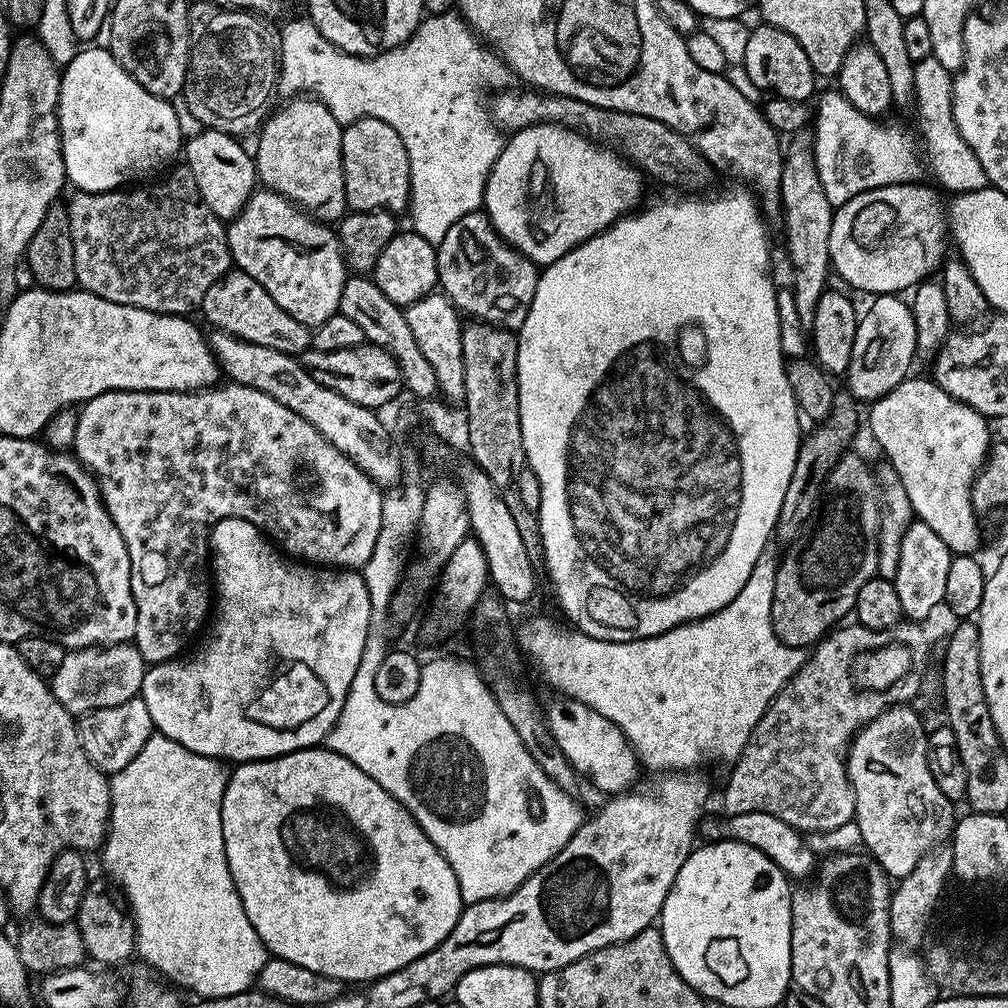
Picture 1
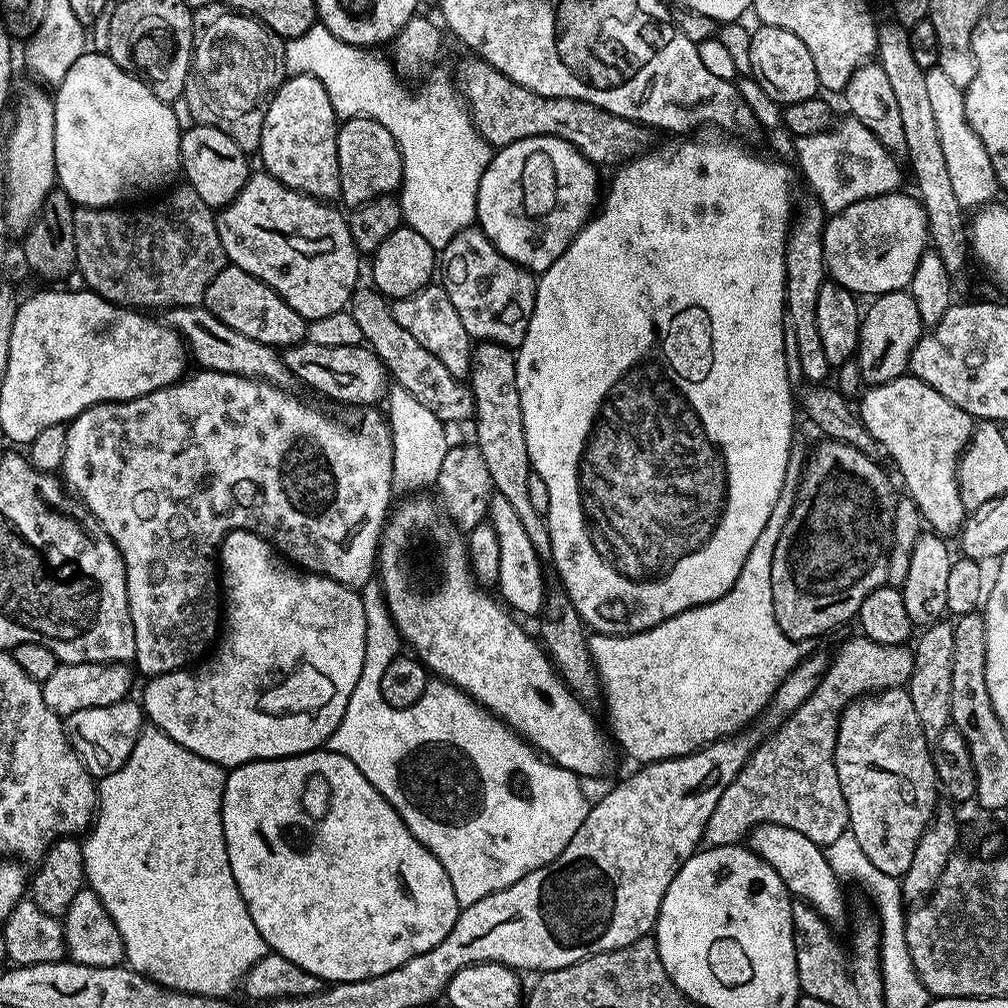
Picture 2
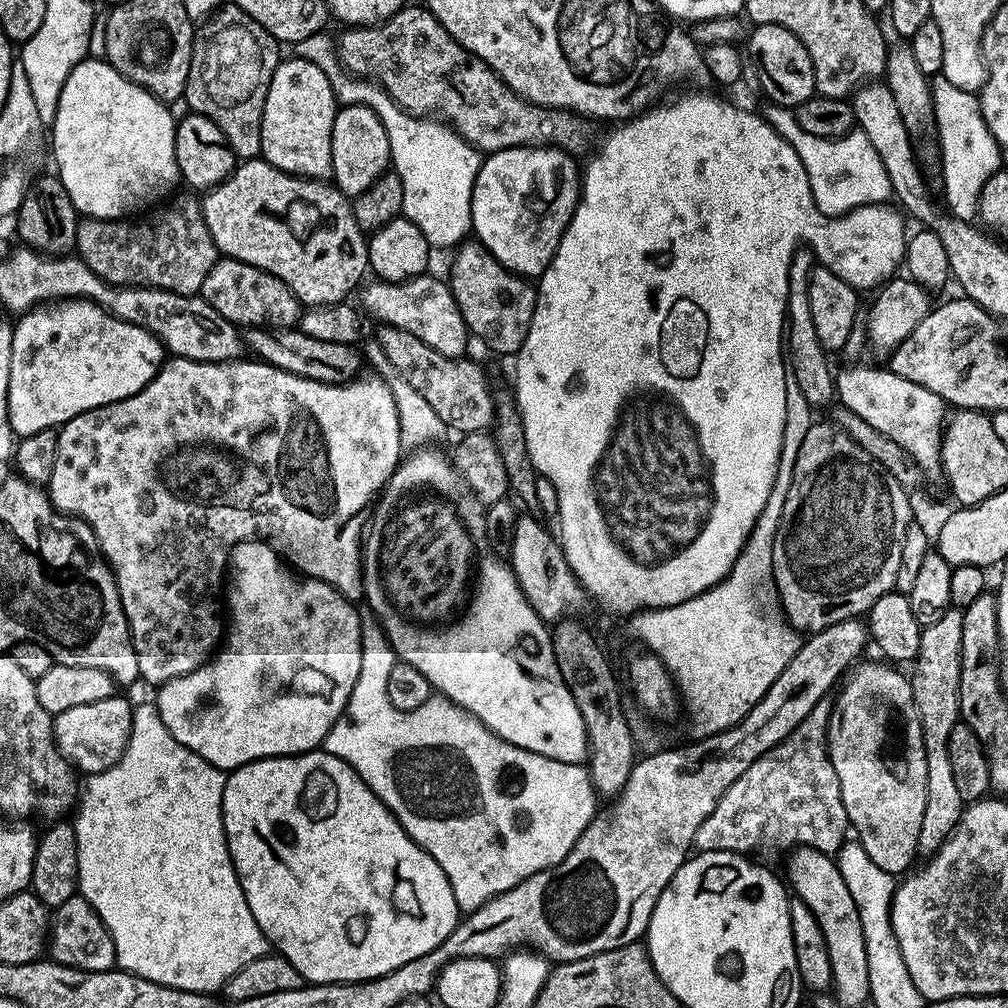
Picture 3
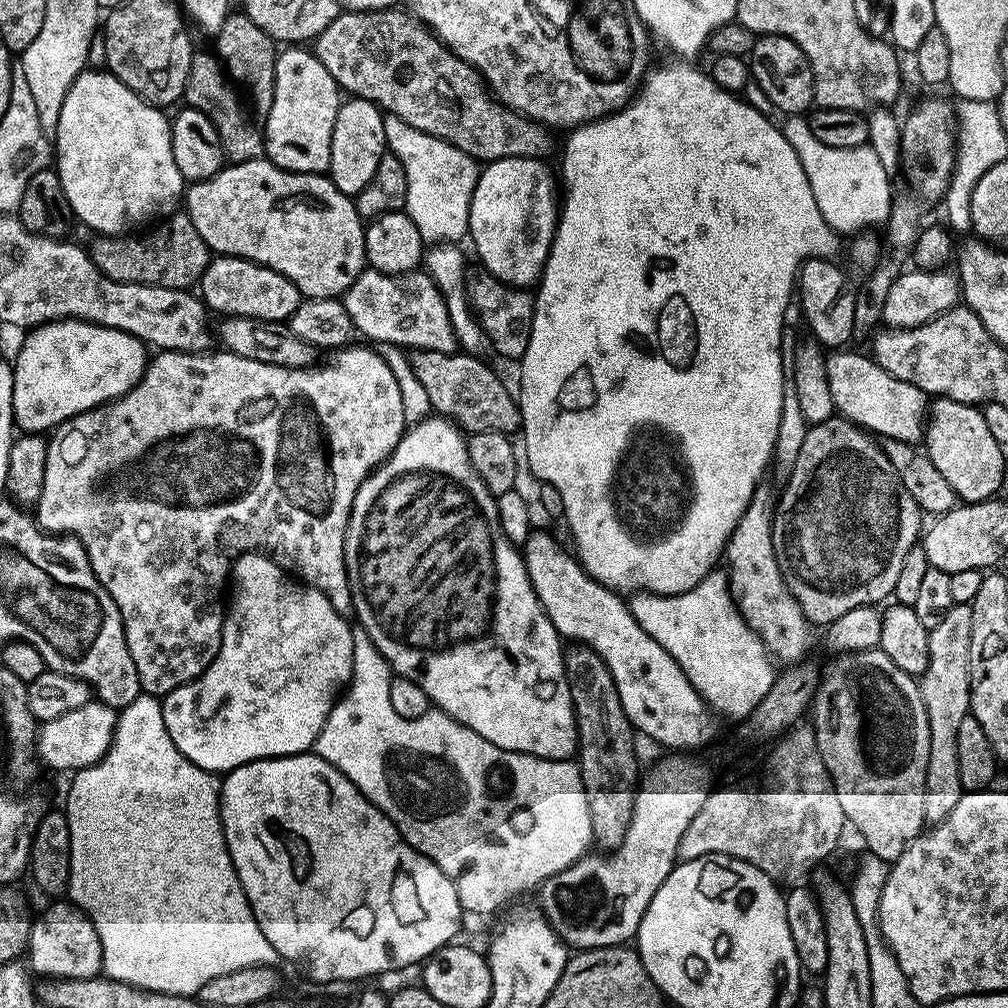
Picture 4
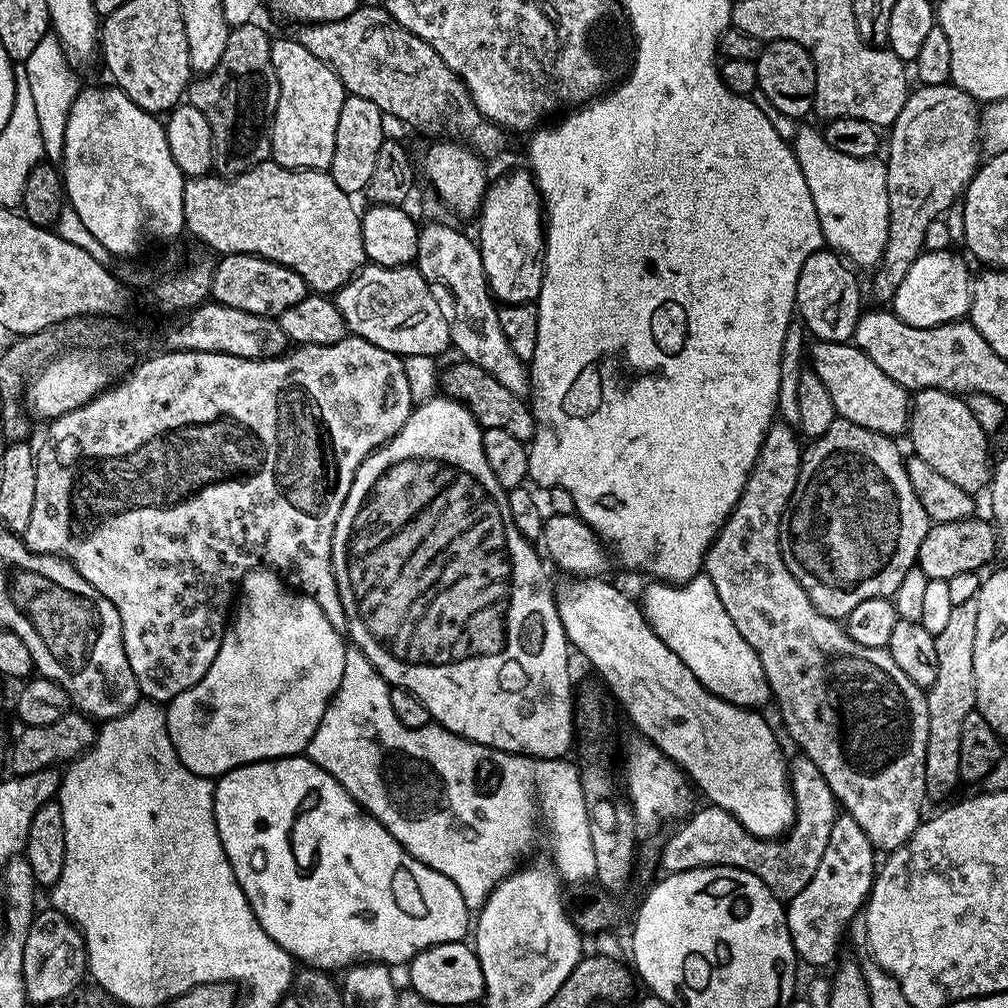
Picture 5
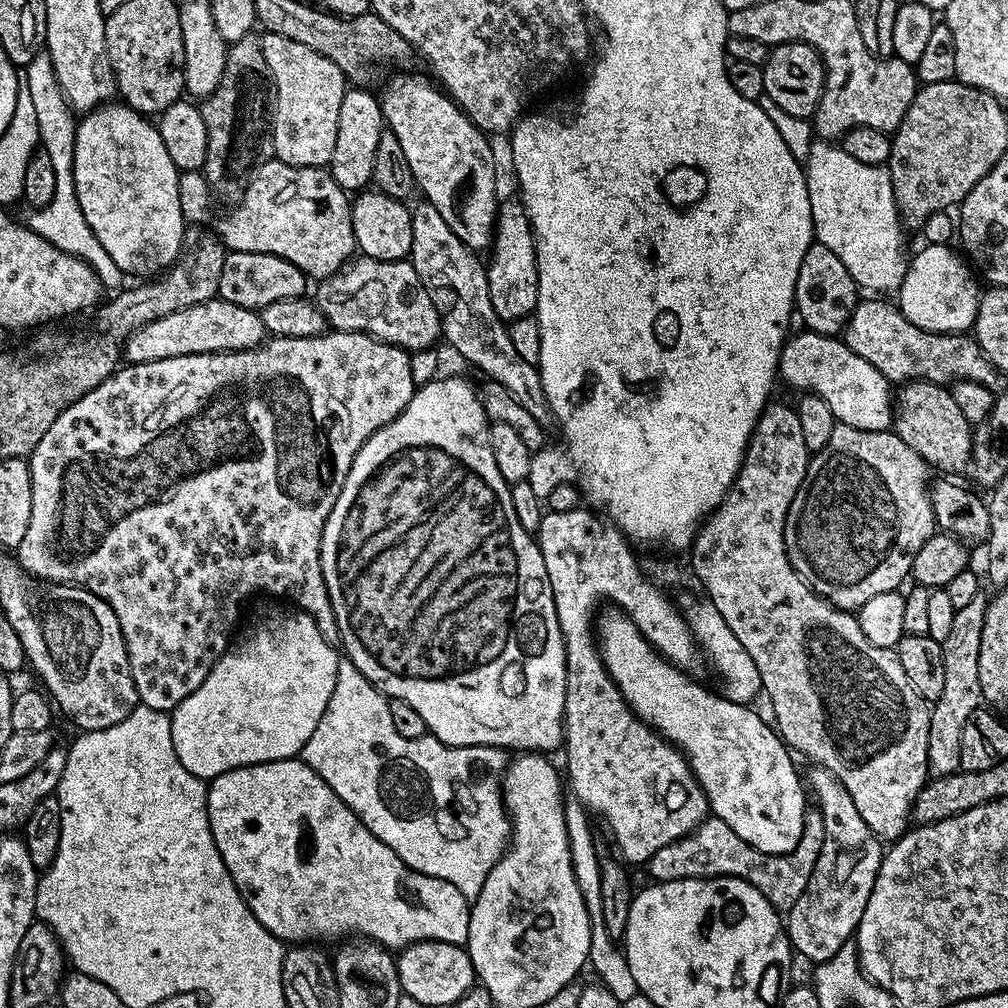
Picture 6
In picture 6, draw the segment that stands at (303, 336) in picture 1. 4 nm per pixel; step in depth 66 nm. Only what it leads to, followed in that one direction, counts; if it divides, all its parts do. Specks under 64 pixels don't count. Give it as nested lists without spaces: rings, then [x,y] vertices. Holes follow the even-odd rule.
[[[229,251],[222,262],[222,278],[218,278],[219,299],[234,302],[234,306],[259,310],[282,298],[298,298],[309,291],[310,280],[294,262],[261,252]]]

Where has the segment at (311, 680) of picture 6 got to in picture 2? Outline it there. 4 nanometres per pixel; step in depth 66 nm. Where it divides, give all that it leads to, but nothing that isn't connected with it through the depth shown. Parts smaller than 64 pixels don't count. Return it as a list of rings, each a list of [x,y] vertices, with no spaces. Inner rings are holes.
[[[239,528],[224,535],[224,541],[220,543],[218,560],[218,568],[222,573],[222,588],[226,593],[226,603],[222,608],[222,639],[197,672],[194,670],[195,667],[189,666],[180,669],[179,672],[153,676],[145,683],[148,684],[144,688],[144,700],[142,699],[145,717],[186,750],[228,770],[249,764],[252,760],[296,758],[301,752],[317,751],[321,746],[327,745],[330,734],[338,726],[338,722],[342,722],[342,714],[346,714],[350,694],[354,694],[354,686],[358,686],[358,674],[362,674],[362,662],[366,654],[366,614],[361,593],[357,589],[348,588],[345,584],[339,584],[337,580],[331,580],[328,576],[305,574],[297,570],[290,566],[289,561],[263,536],[249,532],[246,528]]]

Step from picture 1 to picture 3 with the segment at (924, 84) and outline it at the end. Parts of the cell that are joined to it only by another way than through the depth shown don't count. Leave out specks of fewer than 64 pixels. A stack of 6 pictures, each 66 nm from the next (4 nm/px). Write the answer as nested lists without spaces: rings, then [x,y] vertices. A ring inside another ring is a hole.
[[[943,74],[931,77],[932,104],[935,112],[934,128],[940,131],[940,148],[944,151],[944,192],[948,195],[951,215],[969,222],[977,219],[980,195],[986,182],[1001,171],[1000,144],[990,134],[982,118],[980,102],[975,92],[958,90]]]

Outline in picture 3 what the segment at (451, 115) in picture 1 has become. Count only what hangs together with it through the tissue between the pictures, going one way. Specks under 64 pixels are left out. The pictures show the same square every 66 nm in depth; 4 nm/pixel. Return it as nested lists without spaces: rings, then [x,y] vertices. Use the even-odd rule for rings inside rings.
[[[327,31],[314,34],[294,46],[299,59],[309,60],[324,71],[341,105],[364,104],[384,123],[390,138],[391,167],[402,178],[402,212],[422,230],[433,249],[459,245],[472,232],[472,191],[482,163],[481,153],[469,146],[447,124],[435,118],[411,116],[370,80],[349,74],[341,64],[337,45]]]

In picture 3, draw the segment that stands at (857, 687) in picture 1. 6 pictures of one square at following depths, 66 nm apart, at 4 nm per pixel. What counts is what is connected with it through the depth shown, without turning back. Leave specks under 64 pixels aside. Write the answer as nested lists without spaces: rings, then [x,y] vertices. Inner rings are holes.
[[[827,699],[820,700],[818,706],[814,706],[814,710],[810,710],[810,714],[806,714],[806,718],[802,723],[800,723],[782,743],[778,746],[774,746],[766,755],[758,757],[750,766],[750,770],[743,772],[742,775],[725,790],[722,794],[722,798],[714,806],[710,818],[706,818],[706,822],[702,822],[702,826],[698,826],[698,834],[694,834],[692,843],[696,852],[738,852],[741,854],[752,854],[755,848],[763,846],[764,840],[777,840],[780,844],[788,844],[787,846],[803,846],[829,854],[839,853],[841,843],[845,839],[850,825],[848,823],[848,815],[846,814],[846,806],[842,806],[842,794],[838,786],[838,774],[834,774],[834,766],[828,757],[829,711],[829,701]]]

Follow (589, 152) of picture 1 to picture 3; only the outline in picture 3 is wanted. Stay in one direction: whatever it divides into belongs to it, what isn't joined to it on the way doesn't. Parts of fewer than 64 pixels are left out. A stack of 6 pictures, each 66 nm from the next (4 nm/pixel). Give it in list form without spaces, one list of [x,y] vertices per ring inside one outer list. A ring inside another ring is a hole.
[[[555,146],[542,148],[511,148],[483,157],[472,191],[472,232],[482,247],[503,268],[525,278],[539,278],[548,270],[548,264],[558,250],[564,231],[576,212],[582,183],[578,164],[567,151]]]

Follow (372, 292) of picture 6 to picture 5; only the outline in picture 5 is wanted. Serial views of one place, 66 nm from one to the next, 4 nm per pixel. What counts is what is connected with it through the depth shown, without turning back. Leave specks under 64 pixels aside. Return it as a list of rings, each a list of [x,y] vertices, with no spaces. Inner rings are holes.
[[[368,262],[334,293],[334,299],[342,318],[346,318],[351,335],[360,336],[374,346],[382,346],[382,350],[390,350],[401,358],[436,358],[439,352],[449,351],[452,335],[445,305],[443,308],[436,301],[435,294],[433,285],[428,284],[414,266],[387,268]]]

